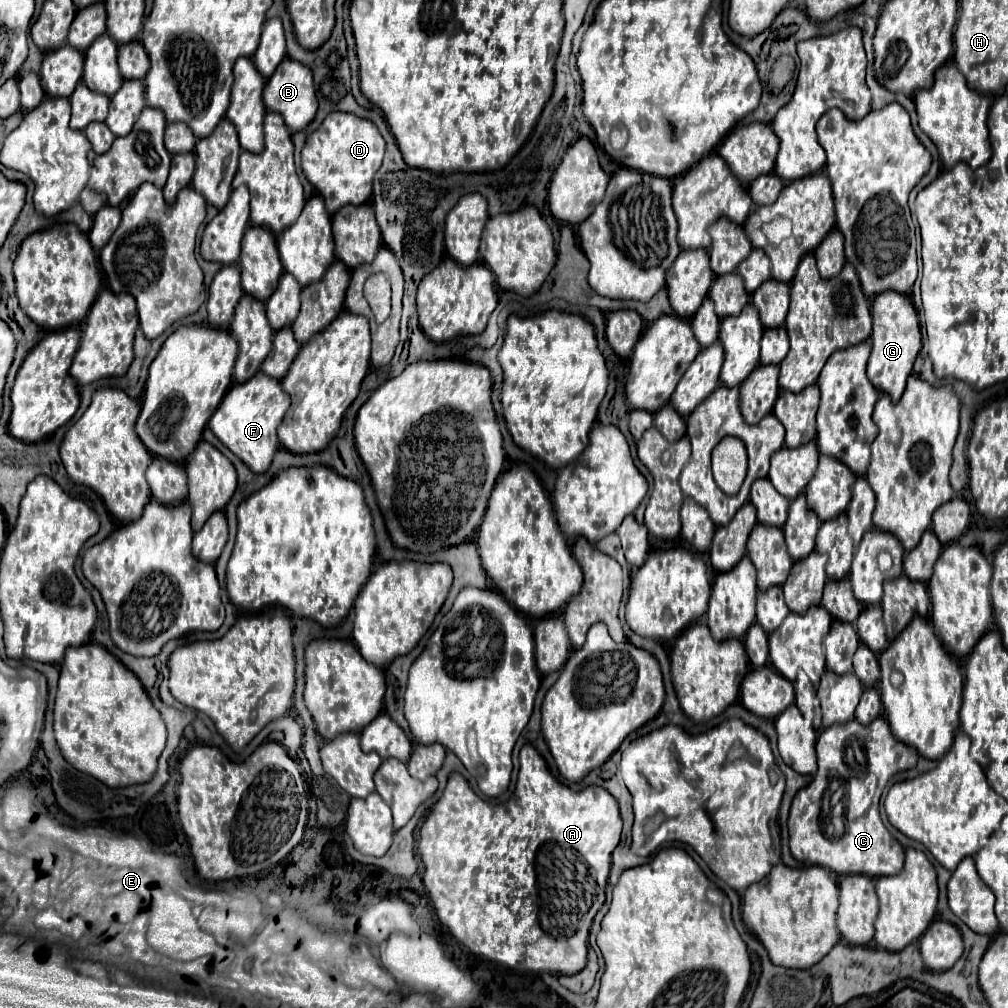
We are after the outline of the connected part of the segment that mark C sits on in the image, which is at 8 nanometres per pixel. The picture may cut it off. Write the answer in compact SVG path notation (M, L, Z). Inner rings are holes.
M881 717L869 725L853 719L825 729L817 739L817 773L791 805L791 855L805 865L823 865L841 877L851 873L867 877L897 875L903 869L905 851L887 833L879 817L879 802L887 781L899 771L913 769L917 759L913 747L893 739L887 721ZM847 755L857 755L857 771L849 765Z

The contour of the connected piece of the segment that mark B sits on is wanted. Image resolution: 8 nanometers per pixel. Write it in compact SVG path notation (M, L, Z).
M289 57L283 59L283 63L275 69L275 75L271 75L271 79L267 79L265 83L263 101L265 101L267 111L275 111L285 119L285 125L291 133L305 129L313 121L315 111L317 111L317 95L315 95L311 71L299 61L293 61Z

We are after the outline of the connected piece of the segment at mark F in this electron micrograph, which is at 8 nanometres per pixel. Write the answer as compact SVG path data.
M261 371L243 385L233 385L219 411L209 421L209 429L213 435L235 455L239 457L253 473L265 473L273 461L273 455L279 449L277 427L289 409L289 395L281 389L281 381L269 379Z

